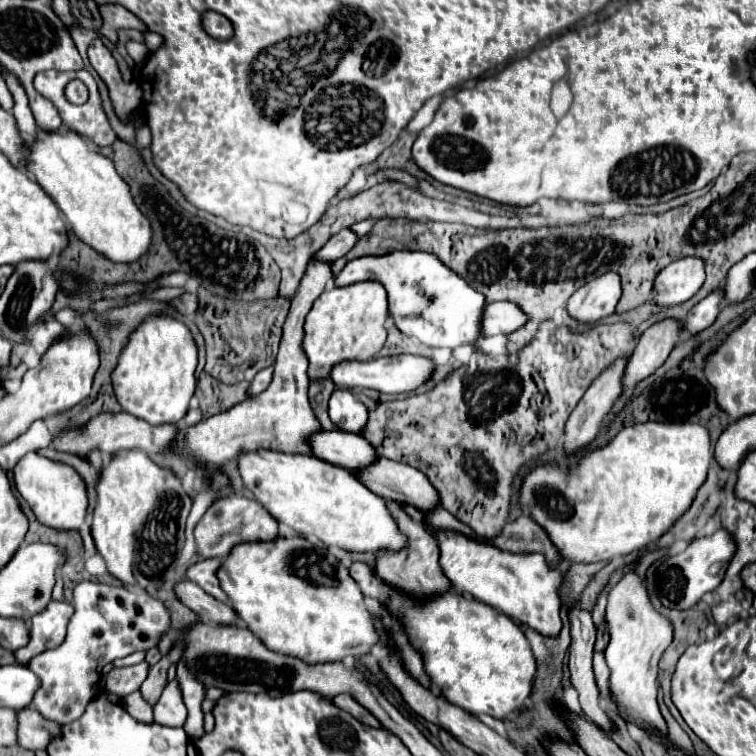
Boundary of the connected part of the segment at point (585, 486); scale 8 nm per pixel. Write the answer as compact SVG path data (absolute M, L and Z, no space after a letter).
M644 422L644 424L634 424L634 426L628 426L624 430L618 432L618 436L604 448L598 448L582 458L578 458L578 462L574 466L570 466L570 476L564 484L564 476L560 474L558 466L548 466L548 464L540 464L532 470L532 474L528 474L524 478L524 484L522 484L522 490L520 490L520 502L522 502L522 508L524 508L524 514L530 514L550 536L552 544L556 548L560 548L560 552L564 554L564 558L568 562L598 562L598 560L614 560L616 556L626 556L634 550L642 550L646 548L650 542L662 538L672 526L674 522L692 506L694 498L696 498L696 490L704 484L706 476L708 476L708 468L710 468L710 462L714 460L714 450L712 450L712 440L710 440L710 432L700 426L700 424L690 424L690 422Z

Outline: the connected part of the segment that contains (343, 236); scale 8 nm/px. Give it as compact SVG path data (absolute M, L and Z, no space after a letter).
M344 228L340 234L336 234L328 244L324 244L322 248L320 248L320 252L316 252L314 256L312 256L312 260L330 260L330 262L334 262L334 260L338 260L338 258L342 258L354 244L356 244L356 240L358 240L358 236L354 234L354 232L350 232L348 228Z

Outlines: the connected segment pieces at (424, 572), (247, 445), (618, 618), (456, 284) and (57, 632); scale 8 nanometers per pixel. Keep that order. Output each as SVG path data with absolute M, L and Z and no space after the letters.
M386 500L386 506L398 530L406 536L406 546L402 550L380 550L380 554L376 554L376 574L390 586L396 586L416 598L426 598L450 590L450 582L444 578L438 566L438 550L436 542L432 542L432 536L424 530L422 524L416 524L396 500Z
M310 262L306 276L302 278L294 298L292 306L284 324L280 350L274 364L274 378L268 390L264 394L244 400L236 404L226 414L216 414L208 420L202 420L196 426L184 426L184 438L182 442L172 450L164 452L160 456L154 456L156 462L162 466L168 466L170 470L176 470L176 474L182 478L188 470L196 470L202 466L222 466L228 460L236 458L242 450L256 450L256 448L268 448L268 450L280 450L288 454L304 454L314 456L310 438L318 432L322 432L322 424L318 422L310 402L308 402L308 360L304 358L304 352L300 350L300 342L304 338L304 318L310 312L316 298L326 290L326 282L332 278L330 264L326 262Z
M626 574L610 590L606 622L610 626L610 644L604 656L610 668L608 684L610 696L614 700L614 710L626 724L640 728L648 738L664 738L668 734L668 726L656 702L656 676L658 660L672 640L672 626L652 608L644 580L640 580L636 574Z
M402 250L384 256L362 256L344 266L340 276L336 276L336 286L348 286L364 280L384 284L396 328L426 346L456 350L460 346L478 346L484 338L482 320L486 296L474 290L460 274L450 270L436 254Z
M52 600L44 612L36 614L30 620L30 640L26 646L14 650L14 656L20 664L28 664L36 654L60 646L66 638L66 626L72 616L72 604Z

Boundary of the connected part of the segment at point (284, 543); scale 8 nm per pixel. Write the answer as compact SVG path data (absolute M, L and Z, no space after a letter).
M276 536L268 542L234 544L216 570L216 576L238 620L270 650L292 654L304 662L316 664L336 662L346 656L362 656L378 642L378 632L366 598L350 578L342 554L328 546L316 546L304 536Z

